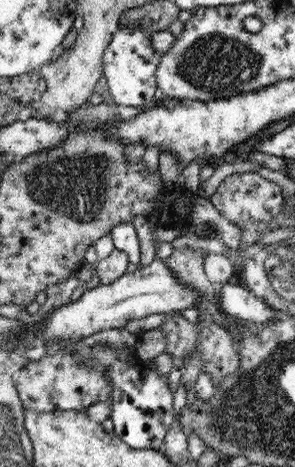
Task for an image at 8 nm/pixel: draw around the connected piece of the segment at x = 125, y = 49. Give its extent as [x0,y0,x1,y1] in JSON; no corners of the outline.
[102,25,162,107]

